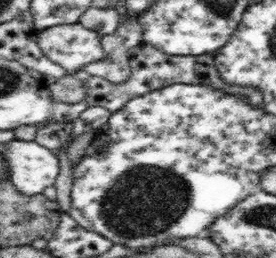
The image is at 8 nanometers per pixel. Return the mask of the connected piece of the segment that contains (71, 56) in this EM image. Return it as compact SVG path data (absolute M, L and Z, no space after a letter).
M79 22L56 25L38 33L36 44L40 47L40 51L58 66L64 67L66 76L84 75L83 68L87 64L98 62L100 58L104 58L104 49L99 34L82 26Z

